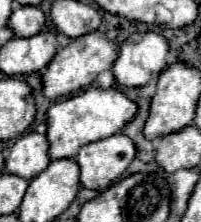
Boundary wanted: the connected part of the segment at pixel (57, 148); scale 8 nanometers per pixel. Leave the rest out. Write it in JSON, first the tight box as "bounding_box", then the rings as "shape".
{"bounding_box":[47,87,137,159],"shape":[[[89,87],[83,93],[61,99],[47,111],[49,121],[47,137],[51,143],[49,155],[51,159],[75,159],[83,145],[119,133],[127,123],[135,119],[135,115],[137,115],[137,103],[117,89]]]}

